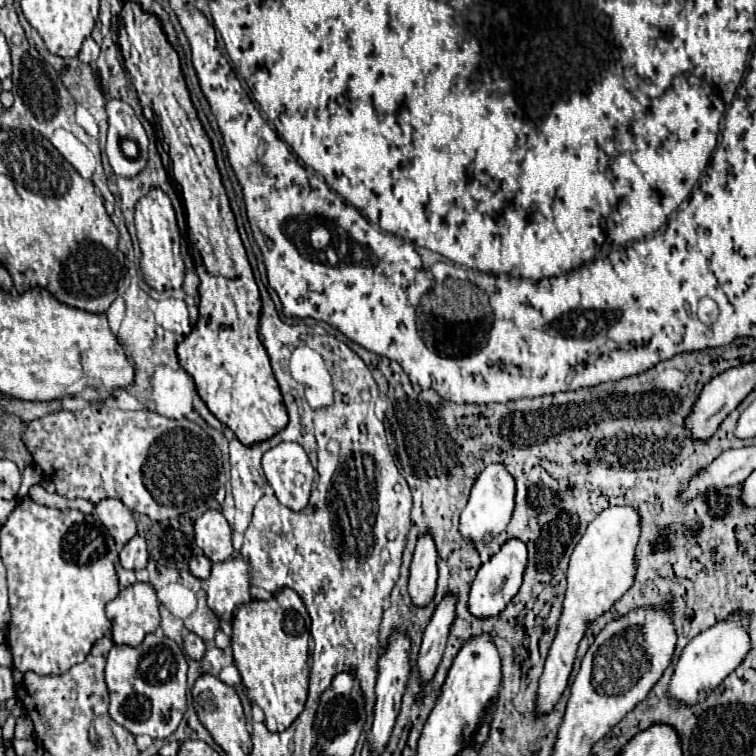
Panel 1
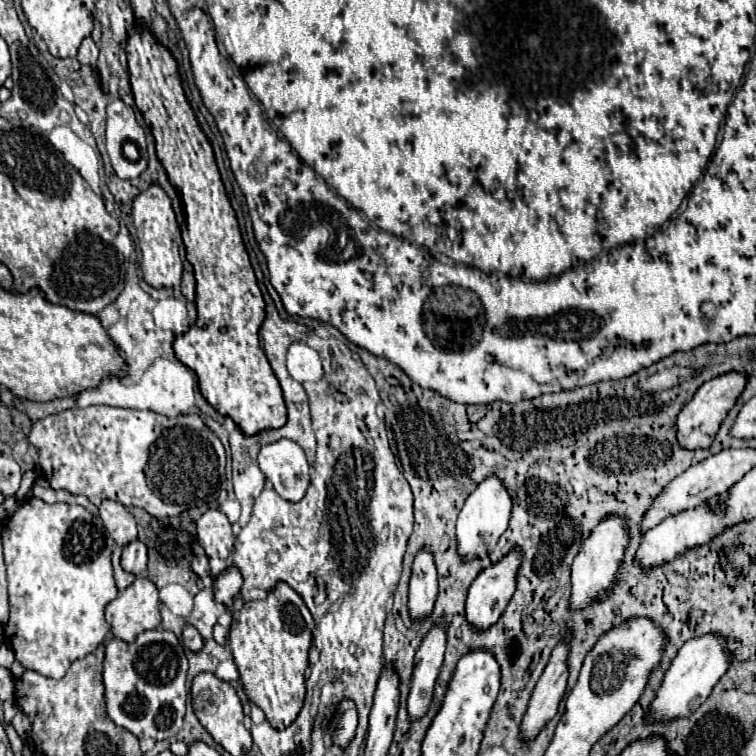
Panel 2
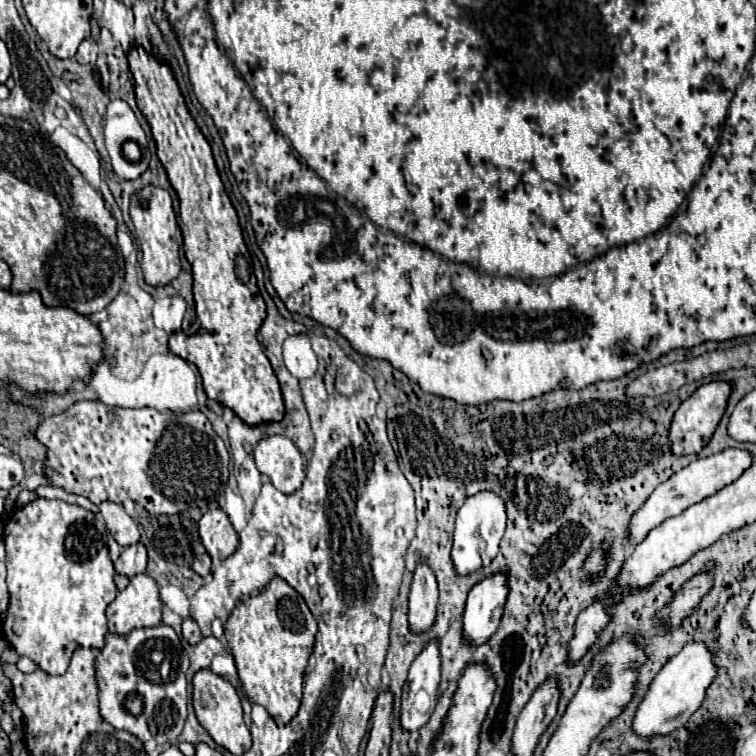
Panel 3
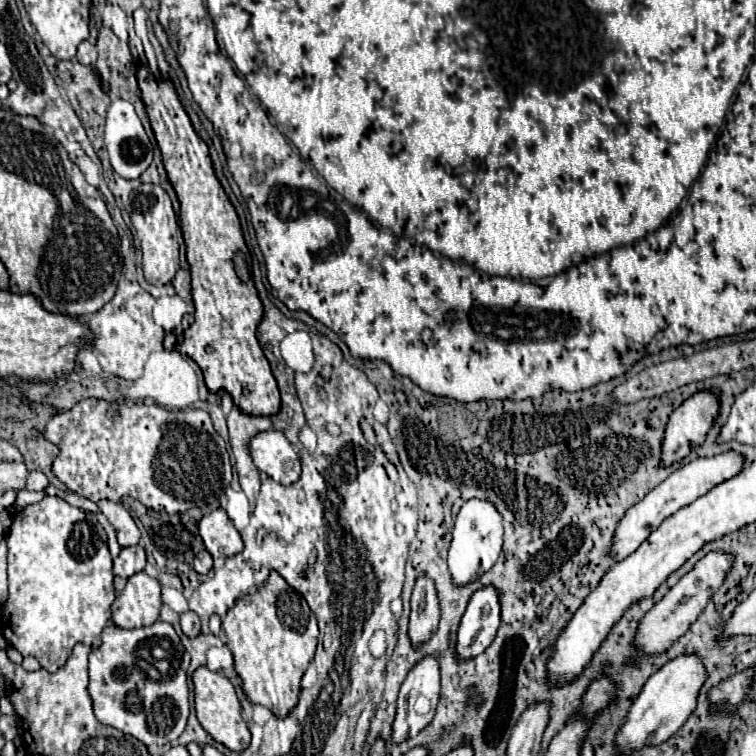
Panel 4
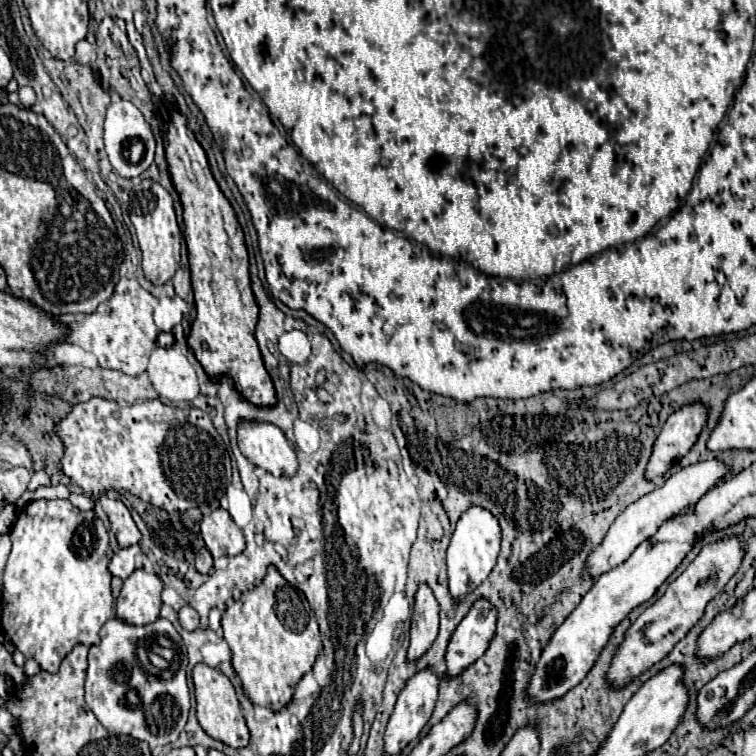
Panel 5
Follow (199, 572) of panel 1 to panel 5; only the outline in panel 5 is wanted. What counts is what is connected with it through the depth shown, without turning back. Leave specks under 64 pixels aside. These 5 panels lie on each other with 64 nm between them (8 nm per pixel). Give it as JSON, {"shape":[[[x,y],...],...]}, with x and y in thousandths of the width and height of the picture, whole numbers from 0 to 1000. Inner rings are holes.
{"shape":[[[267,725],[262,733],[259,733],[259,754],[265,759],[278,759],[280,754],[280,735],[272,725]]]}

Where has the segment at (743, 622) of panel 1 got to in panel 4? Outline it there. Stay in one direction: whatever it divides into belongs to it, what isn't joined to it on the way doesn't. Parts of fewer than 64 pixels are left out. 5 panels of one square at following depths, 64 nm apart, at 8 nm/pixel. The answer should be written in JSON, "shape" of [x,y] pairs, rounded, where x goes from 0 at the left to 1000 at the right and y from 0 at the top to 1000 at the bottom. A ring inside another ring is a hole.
{"shape":[[[921,862],[902,865],[886,873],[884,878],[878,878],[868,892],[862,892],[852,905],[847,921],[839,926],[831,942],[831,950],[815,974],[815,984],[820,987],[820,992],[831,997],[833,992],[847,992],[852,984],[865,987],[865,984],[881,981],[921,939],[923,918],[934,897],[937,892],[934,892],[931,876]]]}

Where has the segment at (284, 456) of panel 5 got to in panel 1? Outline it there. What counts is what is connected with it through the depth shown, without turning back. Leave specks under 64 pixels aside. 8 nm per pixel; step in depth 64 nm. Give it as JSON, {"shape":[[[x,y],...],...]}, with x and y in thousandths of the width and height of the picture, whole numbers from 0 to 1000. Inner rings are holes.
{"shape":[[[376,585],[365,593],[357,593],[347,603],[347,619],[370,667],[389,677],[397,677],[407,669],[418,622],[397,587]]]}

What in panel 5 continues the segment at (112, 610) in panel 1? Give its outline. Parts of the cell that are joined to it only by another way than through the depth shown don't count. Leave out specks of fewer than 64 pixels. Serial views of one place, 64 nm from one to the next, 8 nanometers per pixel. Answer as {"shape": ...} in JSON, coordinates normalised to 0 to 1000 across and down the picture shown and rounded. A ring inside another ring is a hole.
{"shape":[[[190,751],[180,754],[164,767],[161,783],[153,791],[156,820],[175,828],[193,828],[209,820],[212,812],[214,770],[206,759],[196,759]]]}

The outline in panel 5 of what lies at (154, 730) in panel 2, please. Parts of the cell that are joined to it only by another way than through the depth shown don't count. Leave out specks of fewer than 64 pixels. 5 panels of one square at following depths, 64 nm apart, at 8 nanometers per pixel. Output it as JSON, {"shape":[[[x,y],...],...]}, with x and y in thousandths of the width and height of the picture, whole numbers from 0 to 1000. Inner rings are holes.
{"shape":[[[156,817],[143,820],[132,833],[132,852],[119,857],[116,894],[114,894],[114,931],[130,950],[130,955],[151,971],[169,971],[180,979],[196,981],[198,989],[228,984],[235,979],[246,960],[251,939],[251,913],[246,899],[249,865],[233,831],[209,817],[196,828],[172,828]]]}

